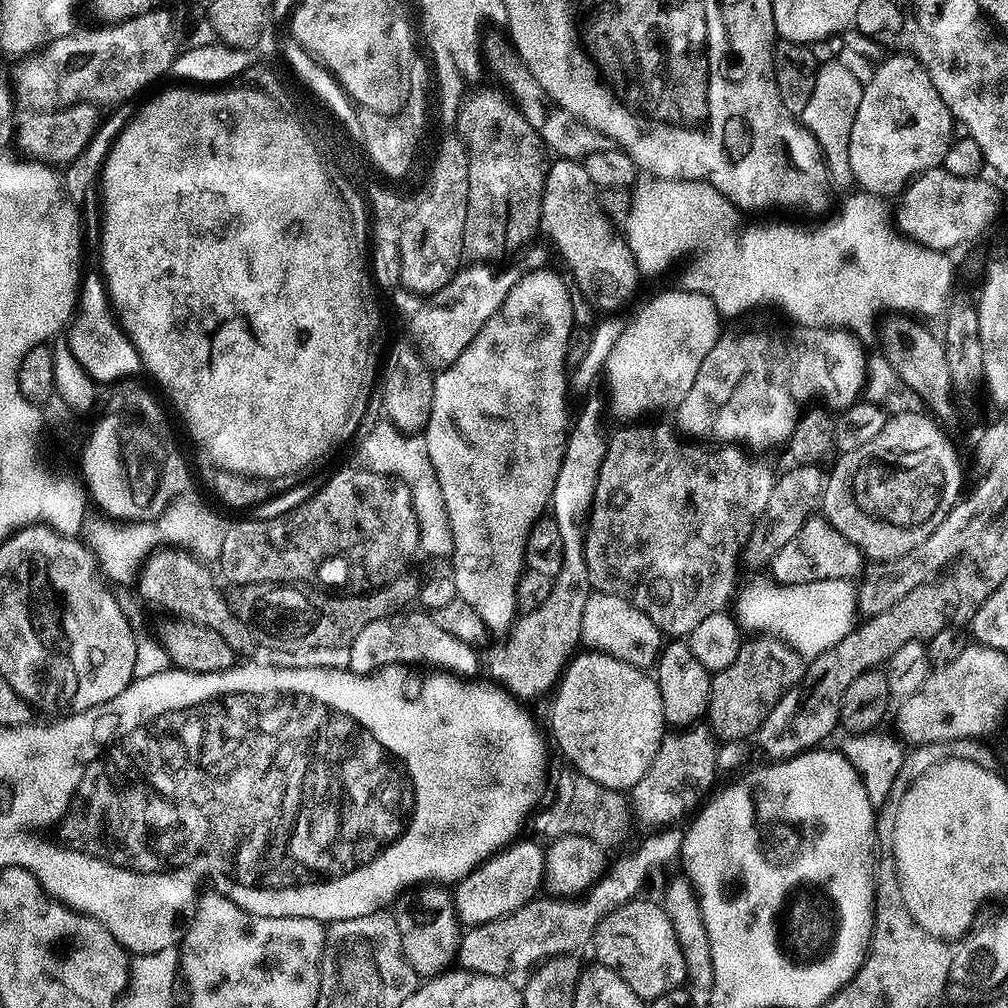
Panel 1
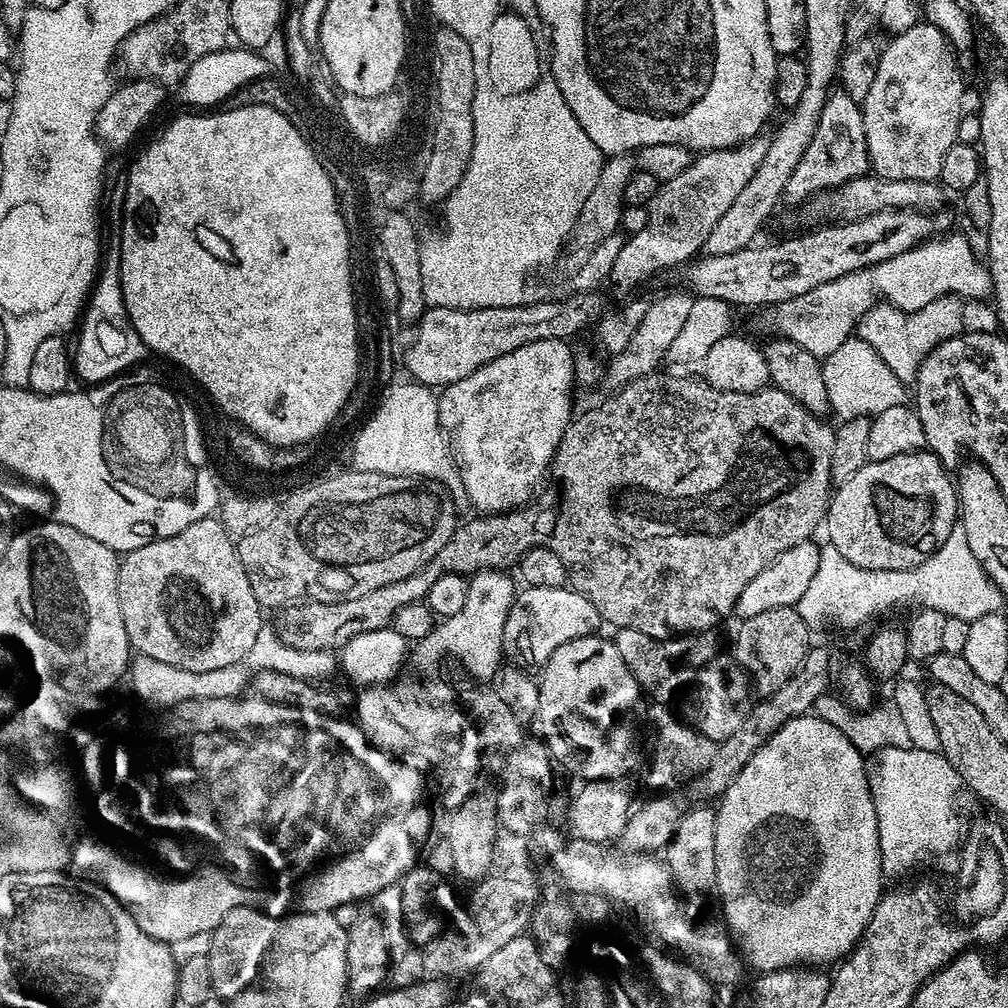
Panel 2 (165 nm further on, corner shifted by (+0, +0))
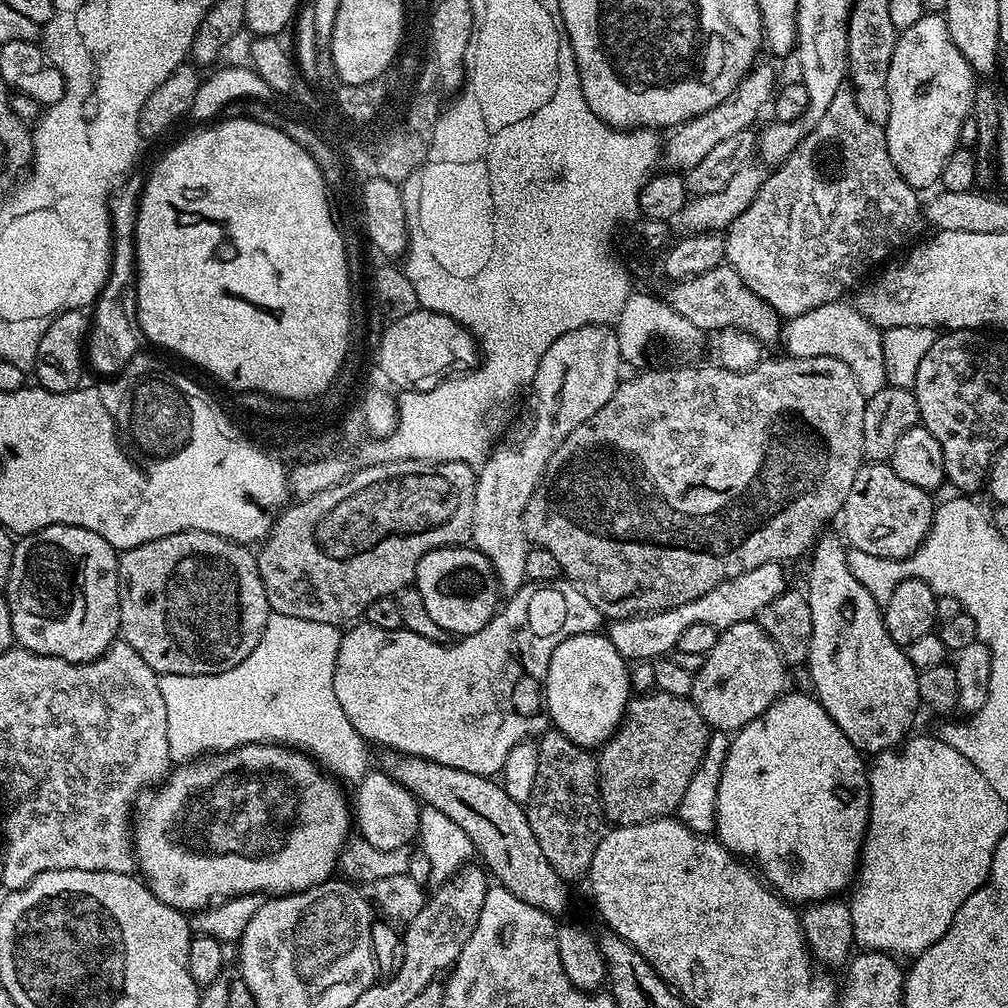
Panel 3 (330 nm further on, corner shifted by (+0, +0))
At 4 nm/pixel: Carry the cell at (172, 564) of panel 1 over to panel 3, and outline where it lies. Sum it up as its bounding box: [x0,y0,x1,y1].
[119,532,270,676]

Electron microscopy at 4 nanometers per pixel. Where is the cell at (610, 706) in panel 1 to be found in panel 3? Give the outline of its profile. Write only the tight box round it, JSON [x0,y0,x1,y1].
[544,632,630,749]

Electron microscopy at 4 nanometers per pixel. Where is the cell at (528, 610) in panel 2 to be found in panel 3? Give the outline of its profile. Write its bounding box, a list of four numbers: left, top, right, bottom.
[334,578,602,777]

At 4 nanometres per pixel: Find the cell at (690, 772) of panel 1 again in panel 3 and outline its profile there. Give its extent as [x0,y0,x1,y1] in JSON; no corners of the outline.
[690,620,785,732]

